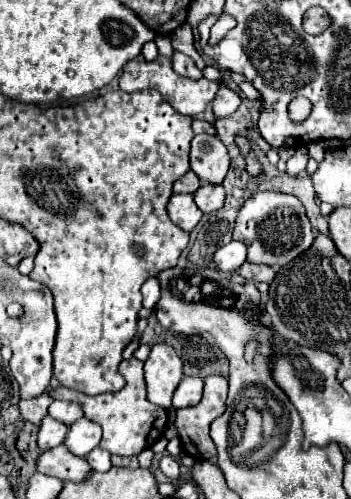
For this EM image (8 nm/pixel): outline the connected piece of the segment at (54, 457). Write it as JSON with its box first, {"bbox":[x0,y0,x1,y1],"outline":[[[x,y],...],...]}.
{"bbox":[36,445,90,481],"outline":[[[60,445],[40,453],[36,461],[36,471],[58,477],[60,481],[82,481],[84,477],[88,477],[90,467],[86,459],[76,457],[64,445]]]}

